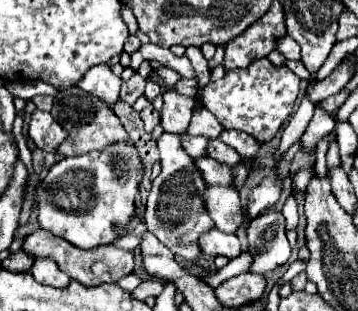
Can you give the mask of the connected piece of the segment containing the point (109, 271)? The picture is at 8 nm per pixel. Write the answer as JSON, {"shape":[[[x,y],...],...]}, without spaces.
{"shape":[[[35,230],[33,234],[29,234],[25,238],[23,250],[27,254],[33,254],[35,258],[53,258],[57,262],[57,266],[73,280],[81,282],[83,286],[99,286],[99,284],[115,284],[117,280],[121,280],[123,276],[131,274],[135,268],[135,258],[131,250],[121,250],[117,246],[101,246],[101,248],[93,248],[93,250],[81,250],[73,244],[69,244],[67,240],[61,240],[53,234],[49,234],[47,230]]]}

